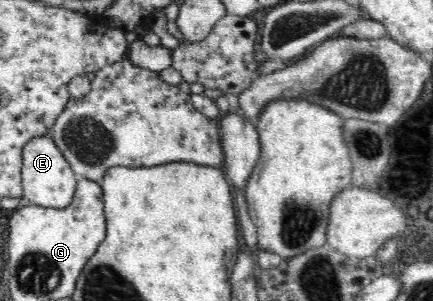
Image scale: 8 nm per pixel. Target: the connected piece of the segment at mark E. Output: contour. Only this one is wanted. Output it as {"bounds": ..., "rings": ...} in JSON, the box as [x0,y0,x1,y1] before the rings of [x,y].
{"bounds":[20,134,78,208],"rings":[[[51,134],[33,135],[22,146],[20,160],[23,198],[29,203],[41,207],[65,208],[71,202],[78,175],[54,143]]]}

